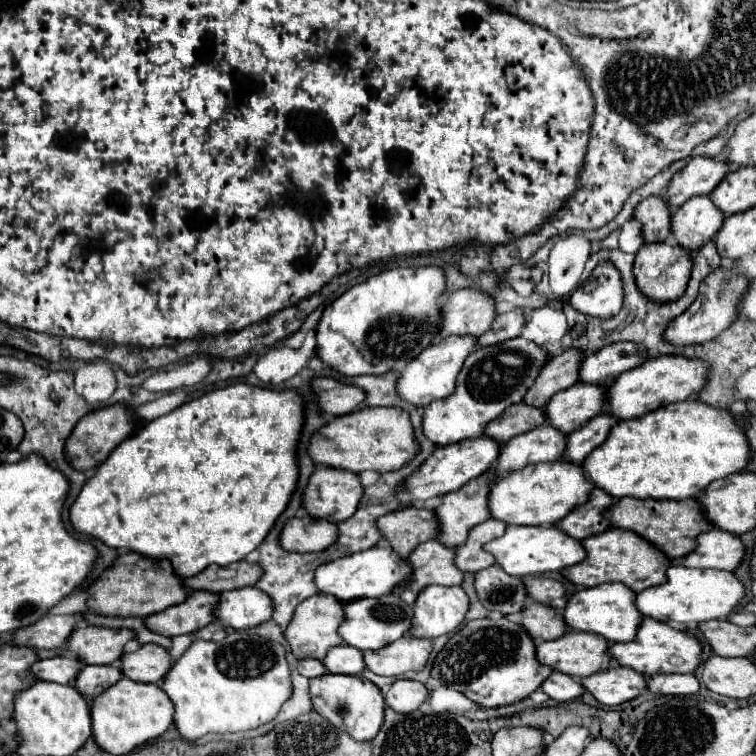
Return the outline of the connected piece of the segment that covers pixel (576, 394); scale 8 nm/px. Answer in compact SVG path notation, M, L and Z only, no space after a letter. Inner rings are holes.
M575 383L559 391L547 405L545 415L553 427L563 433L573 433L583 427L591 417L599 415L607 405L607 389L595 383Z

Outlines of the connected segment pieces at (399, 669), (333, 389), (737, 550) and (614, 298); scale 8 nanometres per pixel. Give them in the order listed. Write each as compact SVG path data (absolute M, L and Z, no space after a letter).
M405 635L383 649L365 651L365 661L367 667L377 675L401 677L411 671L421 671L429 661L431 651L433 651L431 639L417 639Z
M315 377L313 389L319 395L319 405L329 419L347 415L365 403L365 391L351 383L341 383L331 377Z
M713 529L711 533L703 533L699 537L699 545L693 553L683 557L681 561L673 561L675 565L691 565L699 569L723 569L735 571L745 557L743 541L723 529Z
M601 261L589 279L573 291L569 303L577 311L593 317L617 315L623 303L623 285L617 267L609 261Z

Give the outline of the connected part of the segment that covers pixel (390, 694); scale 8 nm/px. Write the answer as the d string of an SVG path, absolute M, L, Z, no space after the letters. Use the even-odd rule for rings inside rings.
M399 679L391 685L391 689L385 695L385 701L391 709L399 713L411 713L419 709L419 705L427 699L429 689L413 679Z

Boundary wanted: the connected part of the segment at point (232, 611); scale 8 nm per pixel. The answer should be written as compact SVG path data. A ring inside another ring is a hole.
M241 587L221 593L219 609L215 609L217 619L231 629L249 629L259 623L269 621L273 613L271 597L257 587Z

